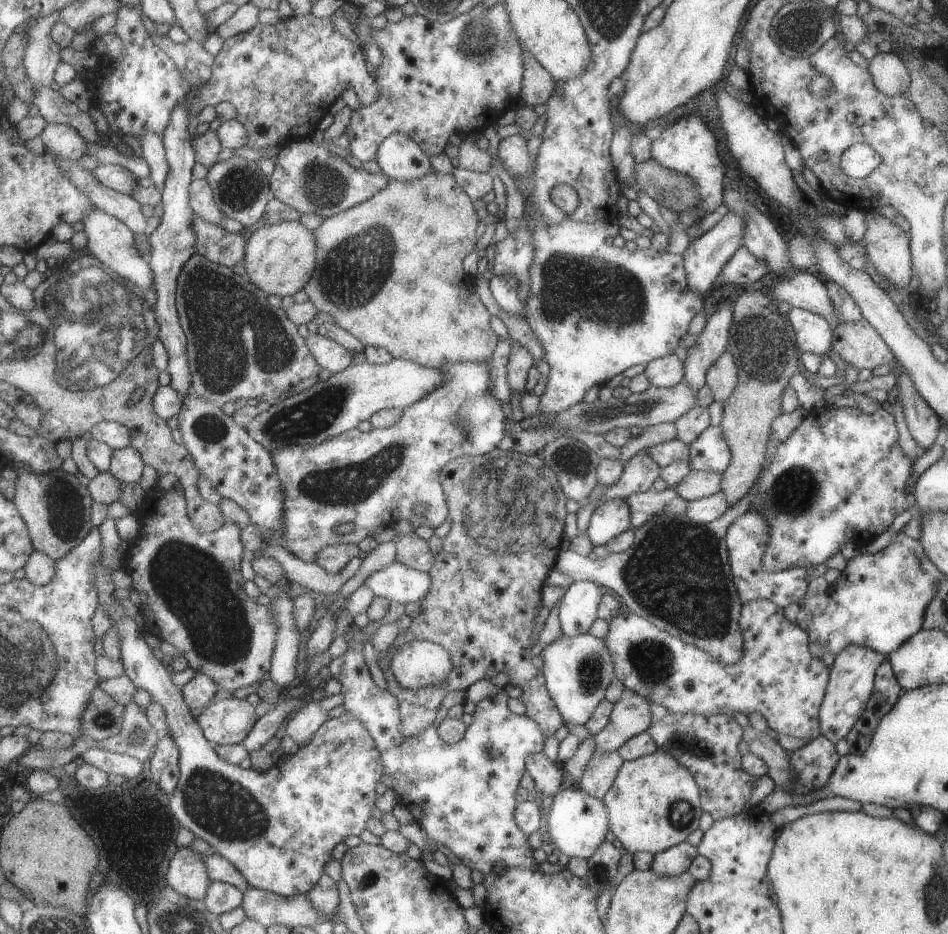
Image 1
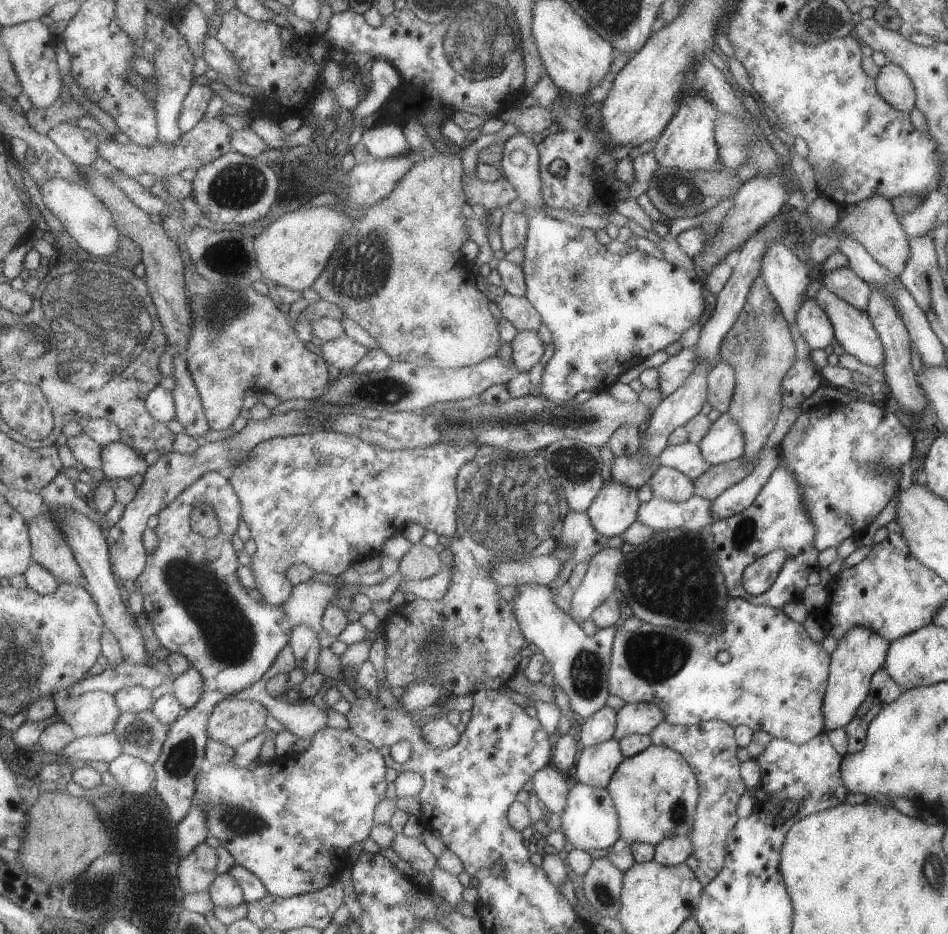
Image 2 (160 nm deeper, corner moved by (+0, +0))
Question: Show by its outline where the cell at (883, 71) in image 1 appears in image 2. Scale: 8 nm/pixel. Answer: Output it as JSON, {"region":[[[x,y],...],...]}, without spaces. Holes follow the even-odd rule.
{"region":[[[885,63],[874,79],[879,98],[895,110],[907,112],[914,107],[915,91],[907,73],[896,64]]]}

